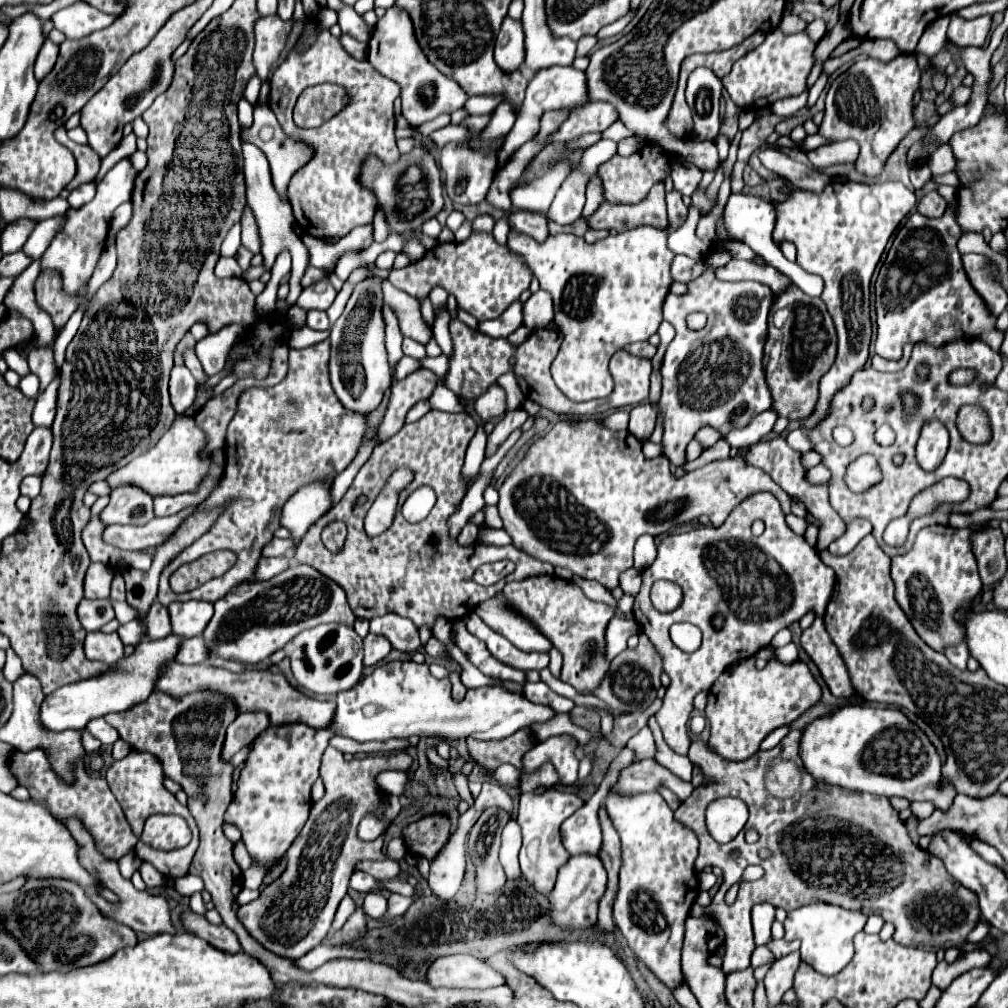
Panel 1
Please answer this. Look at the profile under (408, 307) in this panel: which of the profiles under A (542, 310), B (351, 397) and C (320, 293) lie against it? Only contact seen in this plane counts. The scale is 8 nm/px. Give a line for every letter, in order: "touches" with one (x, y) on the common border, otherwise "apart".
A: apart
B: touches (382, 292)
C: apart

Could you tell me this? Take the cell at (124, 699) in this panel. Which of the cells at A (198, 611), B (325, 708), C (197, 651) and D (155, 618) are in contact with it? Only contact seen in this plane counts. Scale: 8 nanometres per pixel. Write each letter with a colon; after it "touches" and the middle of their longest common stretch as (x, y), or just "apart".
A: touches (177, 635)
B: touches (161, 674)
C: touches (177, 650)
D: touches (157, 639)

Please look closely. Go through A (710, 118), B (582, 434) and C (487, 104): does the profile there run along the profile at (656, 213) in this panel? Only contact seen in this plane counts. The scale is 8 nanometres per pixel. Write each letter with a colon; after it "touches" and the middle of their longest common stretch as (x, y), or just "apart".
A: apart
B: apart
C: apart

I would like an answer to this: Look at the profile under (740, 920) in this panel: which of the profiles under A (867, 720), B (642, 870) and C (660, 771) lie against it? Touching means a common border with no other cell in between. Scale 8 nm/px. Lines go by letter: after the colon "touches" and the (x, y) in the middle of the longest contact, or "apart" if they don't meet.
A: touches (801, 759)
B: touches (696, 837)
C: touches (688, 796)

